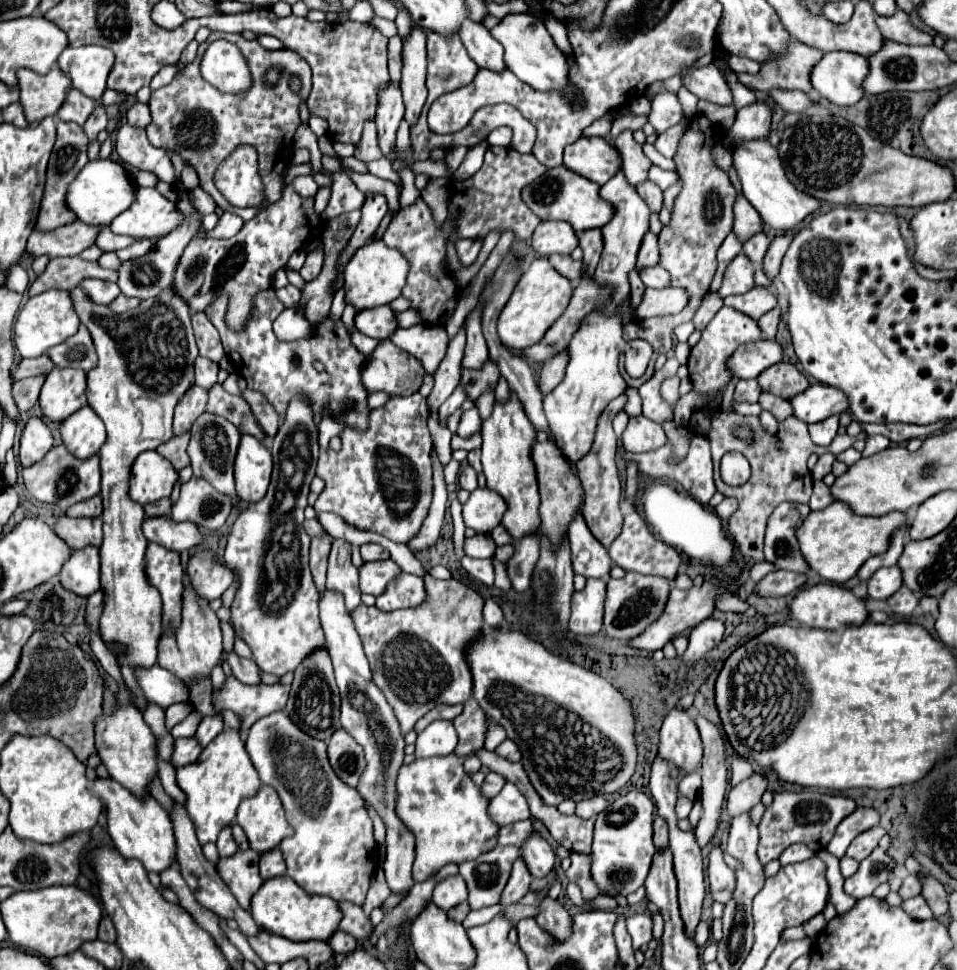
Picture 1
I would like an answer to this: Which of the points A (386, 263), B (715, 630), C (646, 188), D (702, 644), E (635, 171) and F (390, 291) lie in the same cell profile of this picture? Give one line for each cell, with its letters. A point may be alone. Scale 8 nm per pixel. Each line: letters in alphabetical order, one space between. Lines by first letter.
A F
B D
C
E

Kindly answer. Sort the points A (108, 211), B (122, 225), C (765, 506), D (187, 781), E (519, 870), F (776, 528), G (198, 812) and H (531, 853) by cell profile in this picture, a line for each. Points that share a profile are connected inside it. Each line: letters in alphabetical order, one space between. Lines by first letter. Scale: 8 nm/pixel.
A
B
C
D G
E
F
H

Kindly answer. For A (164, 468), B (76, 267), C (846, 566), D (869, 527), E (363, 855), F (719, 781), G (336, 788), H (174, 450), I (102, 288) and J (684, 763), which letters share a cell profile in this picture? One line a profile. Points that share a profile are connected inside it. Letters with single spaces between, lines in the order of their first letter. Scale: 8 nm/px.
A
B
C D
E G
F
H
I
J

